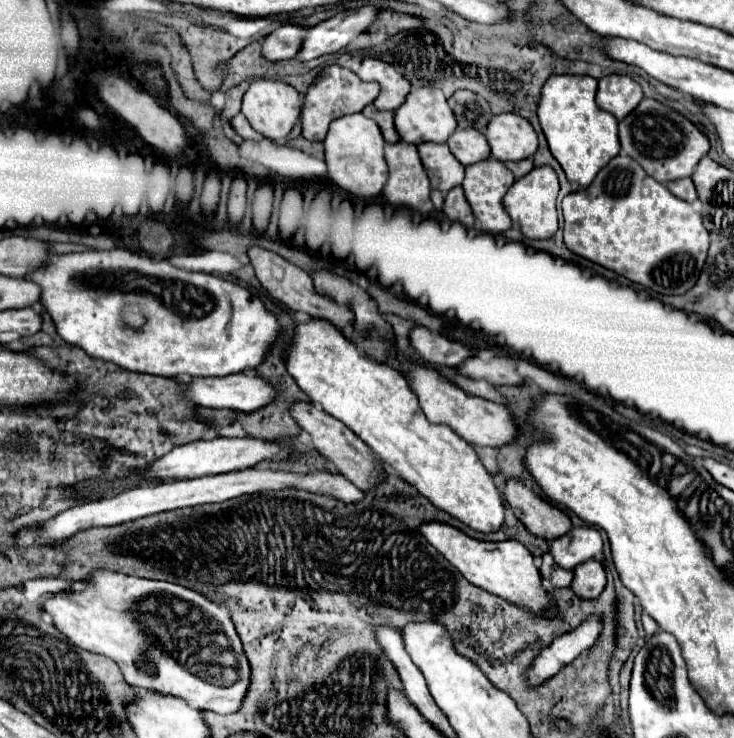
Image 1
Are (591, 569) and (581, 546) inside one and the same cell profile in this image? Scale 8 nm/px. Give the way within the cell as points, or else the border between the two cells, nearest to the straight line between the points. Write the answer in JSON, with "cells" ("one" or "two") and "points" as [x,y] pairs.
{"cells":"two","points":[[574,571],[574,568],[577,568],[578,564],[583,564],[584,562],[586,562],[586,560],[600,559]]}

